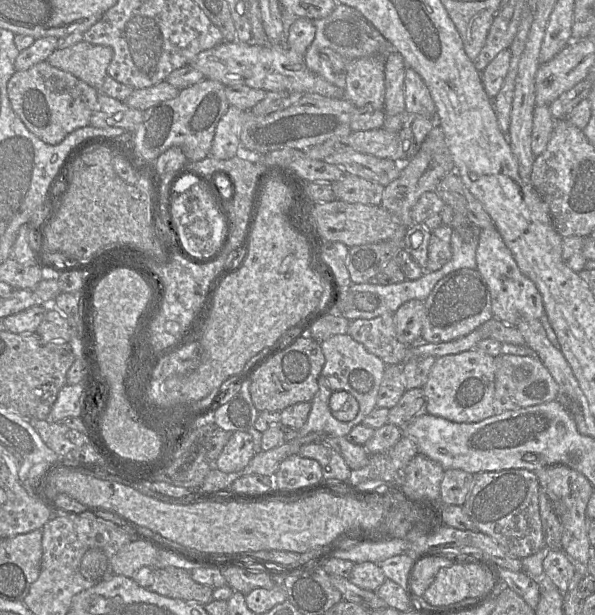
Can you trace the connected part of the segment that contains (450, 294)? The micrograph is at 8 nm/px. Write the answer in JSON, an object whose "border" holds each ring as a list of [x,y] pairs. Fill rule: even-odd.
{"border":[[[462,268],[440,279],[424,301],[421,340],[426,343],[449,342],[463,337],[493,317],[491,295],[477,269]]]}

